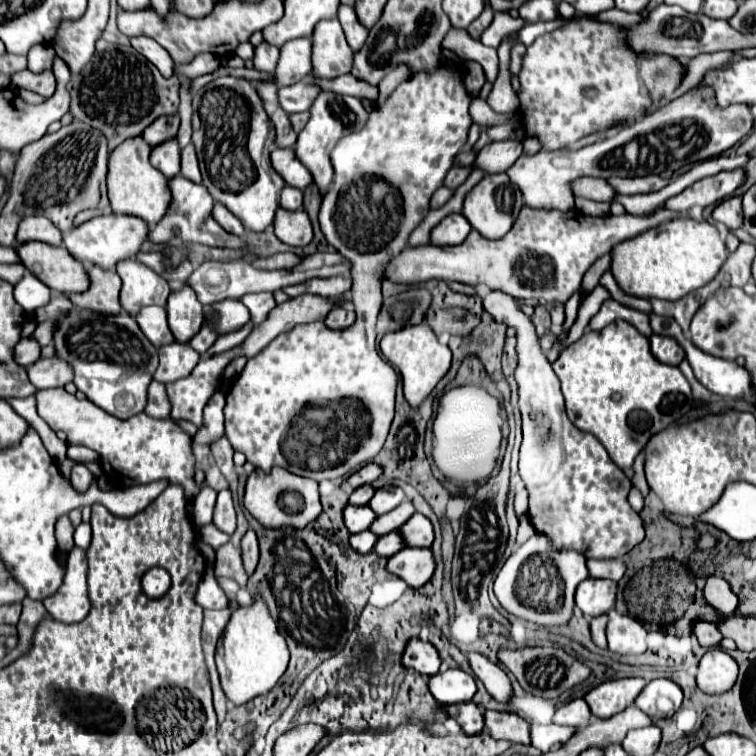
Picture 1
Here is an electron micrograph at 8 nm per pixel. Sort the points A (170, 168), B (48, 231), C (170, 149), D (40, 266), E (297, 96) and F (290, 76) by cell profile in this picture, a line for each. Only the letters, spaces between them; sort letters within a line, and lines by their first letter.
A C
B
D
E
F

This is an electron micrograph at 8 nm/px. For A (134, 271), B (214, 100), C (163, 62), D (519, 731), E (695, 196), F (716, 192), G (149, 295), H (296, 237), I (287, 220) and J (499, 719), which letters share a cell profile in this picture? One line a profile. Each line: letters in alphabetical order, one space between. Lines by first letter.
A G
B
C
D J
E F
H I

